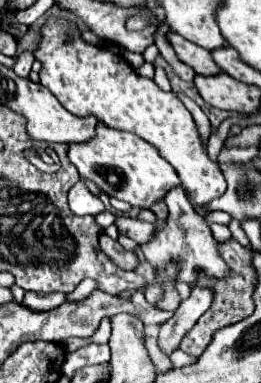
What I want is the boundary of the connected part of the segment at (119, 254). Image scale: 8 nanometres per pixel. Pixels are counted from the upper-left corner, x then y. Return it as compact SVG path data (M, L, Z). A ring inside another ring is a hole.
M106 233L100 235L100 249L104 255L108 255L112 259L112 263L116 263L120 269L126 269L126 263L130 263L130 269L136 267L136 257L134 259L128 259L126 255L126 249L118 243L118 241L112 241Z

